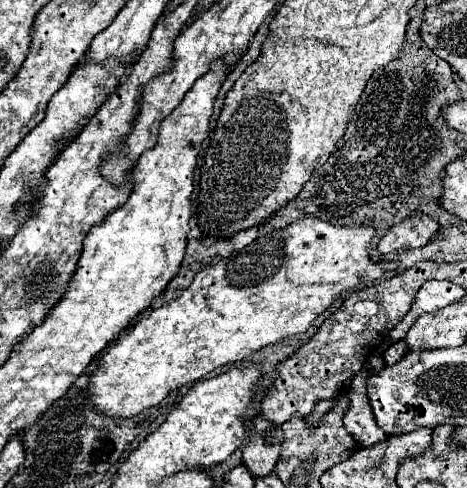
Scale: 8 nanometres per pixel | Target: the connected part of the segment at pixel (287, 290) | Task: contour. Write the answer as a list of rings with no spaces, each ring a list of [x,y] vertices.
[[[304,216],[288,228],[258,238],[240,252],[204,268],[180,298],[152,310],[150,316],[138,320],[114,344],[102,350],[88,384],[88,394],[96,412],[110,418],[138,416],[142,410],[160,404],[172,390],[202,380],[212,370],[240,362],[252,352],[286,336],[306,332],[314,318],[342,292],[354,290],[384,274],[384,264],[374,264],[368,256],[374,232],[372,224],[334,226],[314,216]]]

